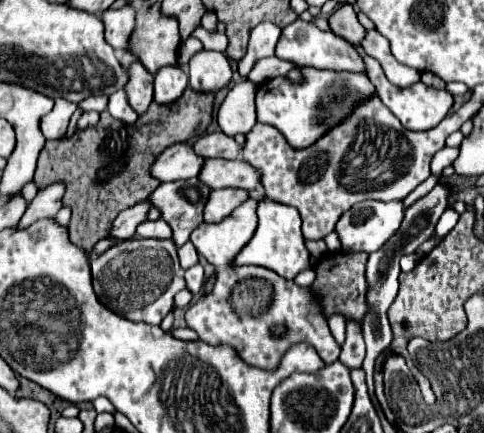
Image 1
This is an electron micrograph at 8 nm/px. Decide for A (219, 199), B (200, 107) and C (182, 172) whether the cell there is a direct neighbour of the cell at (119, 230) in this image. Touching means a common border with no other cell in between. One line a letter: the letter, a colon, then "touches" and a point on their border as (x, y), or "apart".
A: apart
B: touches (120, 212)
C: apart

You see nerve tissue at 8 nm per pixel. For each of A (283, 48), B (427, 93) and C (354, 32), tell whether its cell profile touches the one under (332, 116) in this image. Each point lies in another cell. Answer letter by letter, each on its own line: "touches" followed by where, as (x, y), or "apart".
A: touches (333, 71)
B: touches (371, 83)
C: apart

